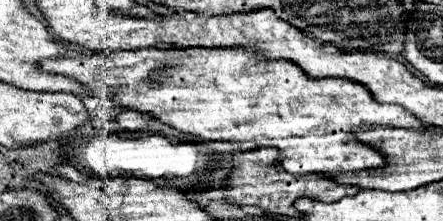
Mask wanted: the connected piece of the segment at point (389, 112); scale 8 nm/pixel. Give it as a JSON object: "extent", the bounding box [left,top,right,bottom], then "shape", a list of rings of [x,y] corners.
{"extent":[41,49,425,173],"shape":[[[137,49],[137,51],[111,51],[111,53],[93,53],[93,55],[77,55],[77,57],[59,57],[59,59],[45,59],[41,61],[41,69],[47,73],[55,73],[55,75],[65,75],[71,77],[73,81],[85,85],[91,93],[91,97],[99,97],[99,99],[113,99],[117,105],[121,105],[123,109],[131,109],[131,111],[139,111],[139,113],[149,113],[155,119],[159,119],[163,125],[169,125],[181,133],[189,133],[195,137],[201,137],[203,141],[255,141],[257,147],[275,147],[279,151],[279,165],[289,171],[289,173],[341,173],[341,171],[361,171],[361,169],[373,169],[373,167],[381,167],[383,165],[383,157],[369,145],[361,145],[355,139],[347,139],[347,137],[355,137],[353,129],[355,127],[371,127],[371,125],[391,125],[391,127],[405,127],[405,129],[425,129],[421,121],[413,119],[413,115],[409,115],[403,107],[399,105],[379,105],[371,93],[349,79],[311,79],[307,77],[295,63],[291,61],[267,61],[267,59],[257,59],[253,51],[249,49]]]}

